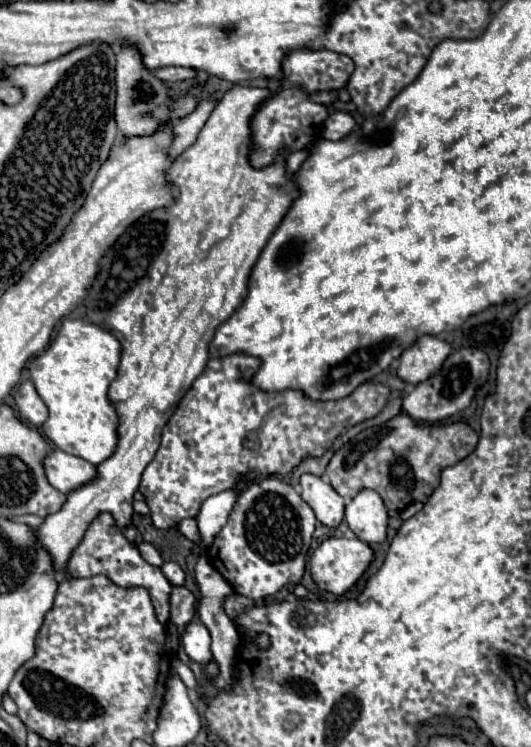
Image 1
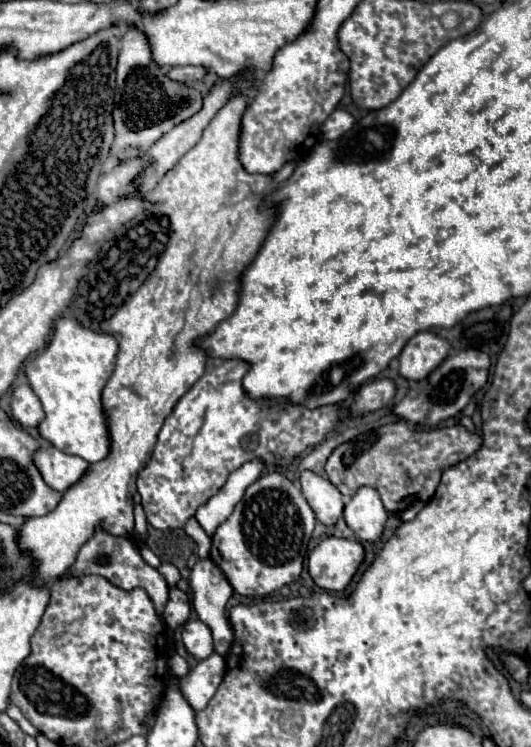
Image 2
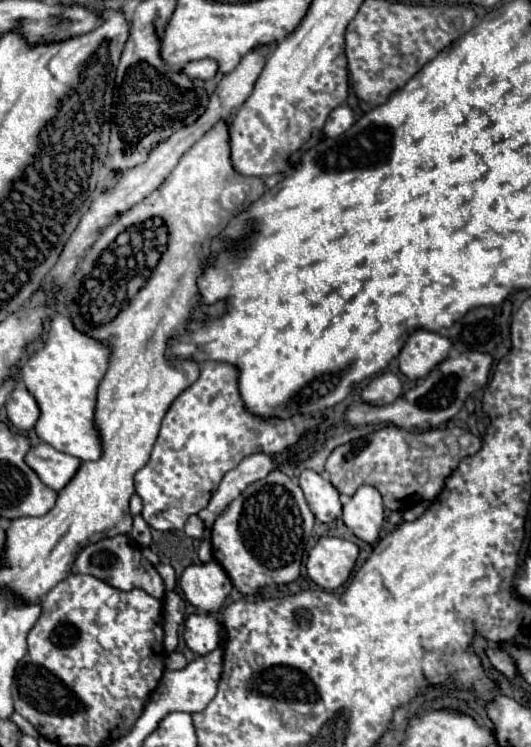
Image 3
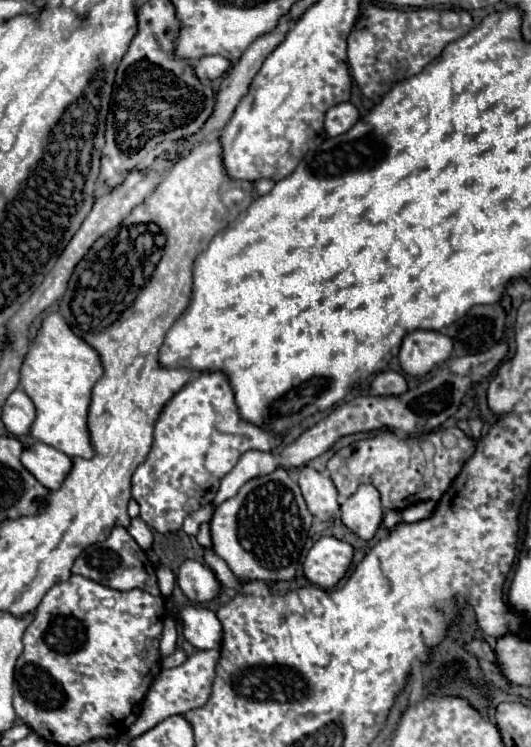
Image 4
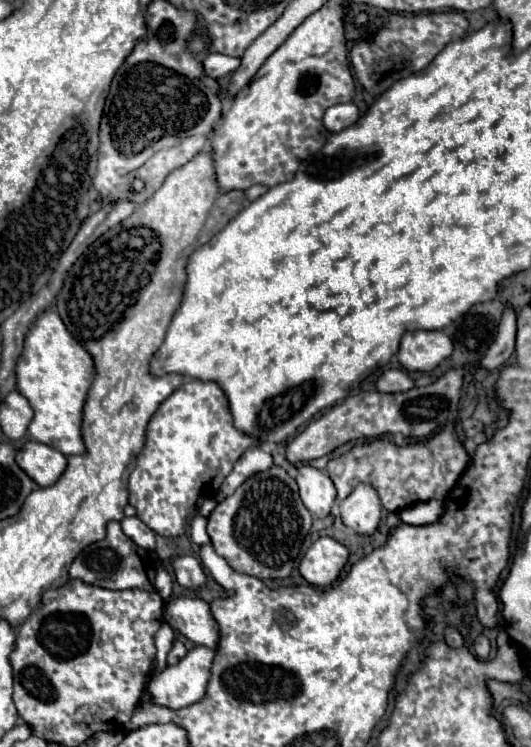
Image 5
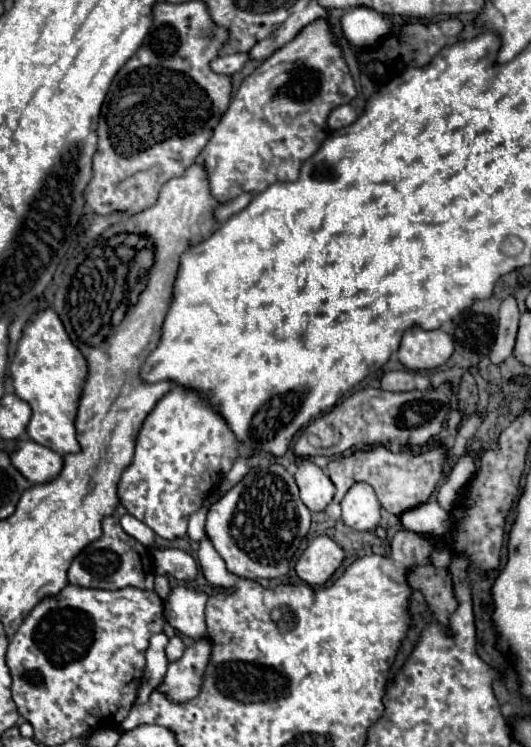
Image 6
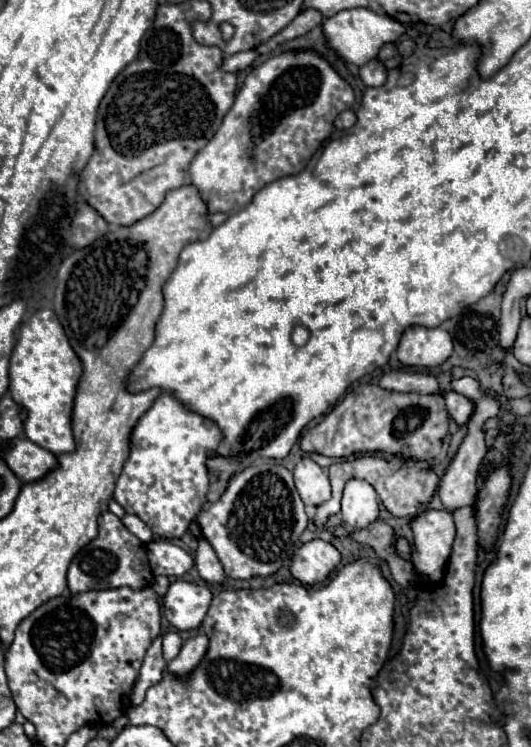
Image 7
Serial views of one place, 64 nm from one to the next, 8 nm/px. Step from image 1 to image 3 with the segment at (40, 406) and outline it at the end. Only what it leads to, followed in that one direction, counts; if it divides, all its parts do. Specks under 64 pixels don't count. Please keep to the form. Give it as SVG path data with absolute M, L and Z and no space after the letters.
M16 386L14 392L10 394L6 402L6 416L8 416L8 422L18 430L34 428L40 416L40 408L24 386Z

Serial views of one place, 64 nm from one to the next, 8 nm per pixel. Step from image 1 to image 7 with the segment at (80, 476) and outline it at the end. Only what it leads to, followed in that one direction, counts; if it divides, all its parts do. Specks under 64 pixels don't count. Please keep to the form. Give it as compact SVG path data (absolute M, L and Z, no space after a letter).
M28 438L10 440L4 448L4 462L22 482L36 482L36 478L56 468L56 456Z

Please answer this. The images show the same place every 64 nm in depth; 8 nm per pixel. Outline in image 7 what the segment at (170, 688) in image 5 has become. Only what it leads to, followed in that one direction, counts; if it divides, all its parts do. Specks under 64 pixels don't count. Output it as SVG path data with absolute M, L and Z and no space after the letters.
M200 632L200 634L196 634L196 636L188 638L188 640L184 642L180 654L168 664L168 668L170 668L172 672L190 672L190 668L194 668L194 666L200 662L200 658L204 656L206 648L208 648L208 638L206 638L206 634Z

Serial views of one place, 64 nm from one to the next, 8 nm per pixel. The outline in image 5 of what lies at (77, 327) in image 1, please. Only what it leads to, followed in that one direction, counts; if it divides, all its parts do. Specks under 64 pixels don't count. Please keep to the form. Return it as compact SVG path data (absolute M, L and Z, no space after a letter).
M56 310L42 312L26 334L24 350L16 362L16 388L30 402L34 418L28 426L30 436L64 456L84 454L80 438L80 414L88 386L94 378L92 356L68 334Z

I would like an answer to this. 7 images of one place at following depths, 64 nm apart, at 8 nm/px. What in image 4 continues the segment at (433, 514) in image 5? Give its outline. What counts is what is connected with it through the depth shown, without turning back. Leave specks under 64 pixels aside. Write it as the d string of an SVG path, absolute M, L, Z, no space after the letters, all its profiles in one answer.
M432 500L418 502L418 504L402 510L402 520L404 520L404 522L420 522L420 520L428 518L434 508L436 508L436 502L432 502Z

